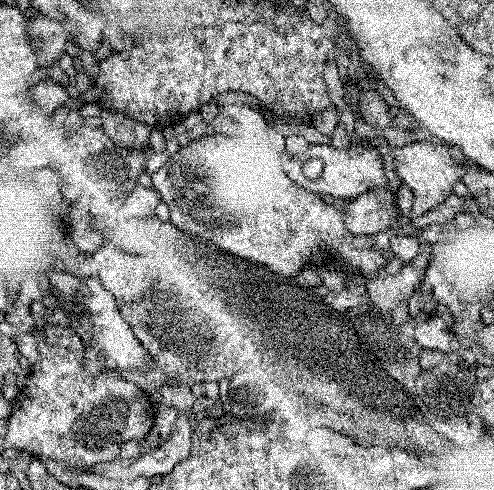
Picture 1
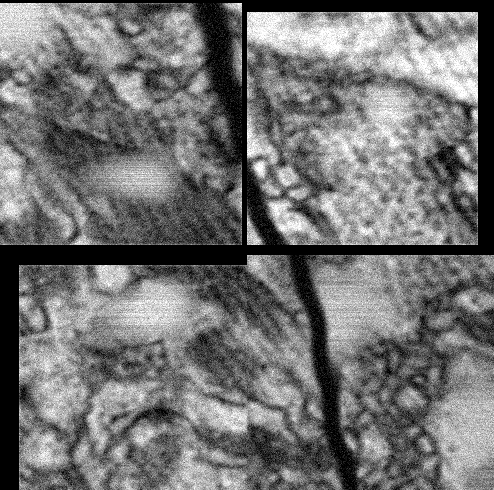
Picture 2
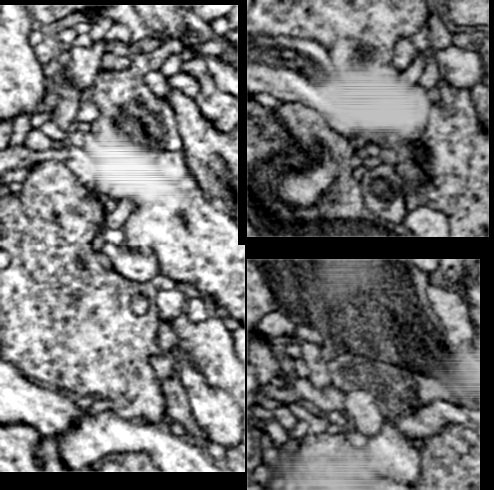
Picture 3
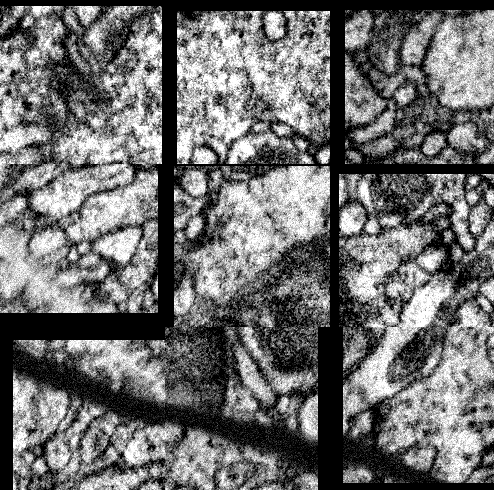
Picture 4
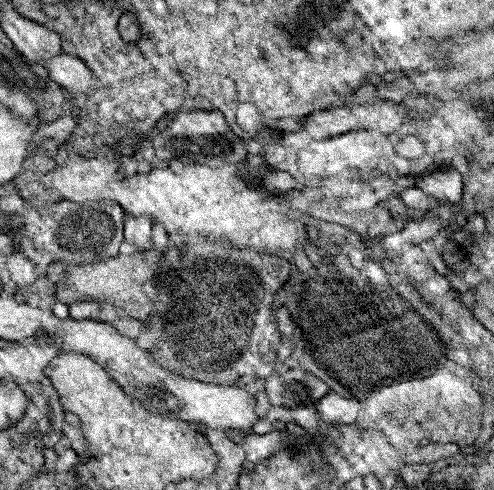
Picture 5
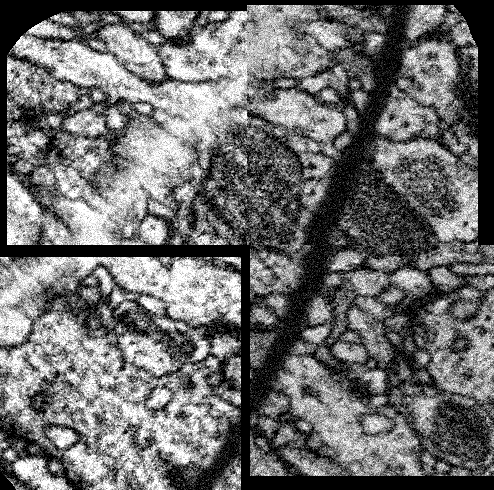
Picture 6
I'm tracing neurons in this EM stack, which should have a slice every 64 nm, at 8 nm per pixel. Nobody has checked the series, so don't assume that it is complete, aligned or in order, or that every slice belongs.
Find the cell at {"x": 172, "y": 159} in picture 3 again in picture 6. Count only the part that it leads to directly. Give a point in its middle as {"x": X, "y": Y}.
{"x": 155, "y": 230}

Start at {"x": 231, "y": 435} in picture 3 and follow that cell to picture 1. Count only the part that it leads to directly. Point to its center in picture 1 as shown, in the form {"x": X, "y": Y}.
{"x": 427, "y": 167}

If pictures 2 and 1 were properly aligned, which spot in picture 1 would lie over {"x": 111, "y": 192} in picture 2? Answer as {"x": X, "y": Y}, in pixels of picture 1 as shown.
{"x": 336, "y": 378}

